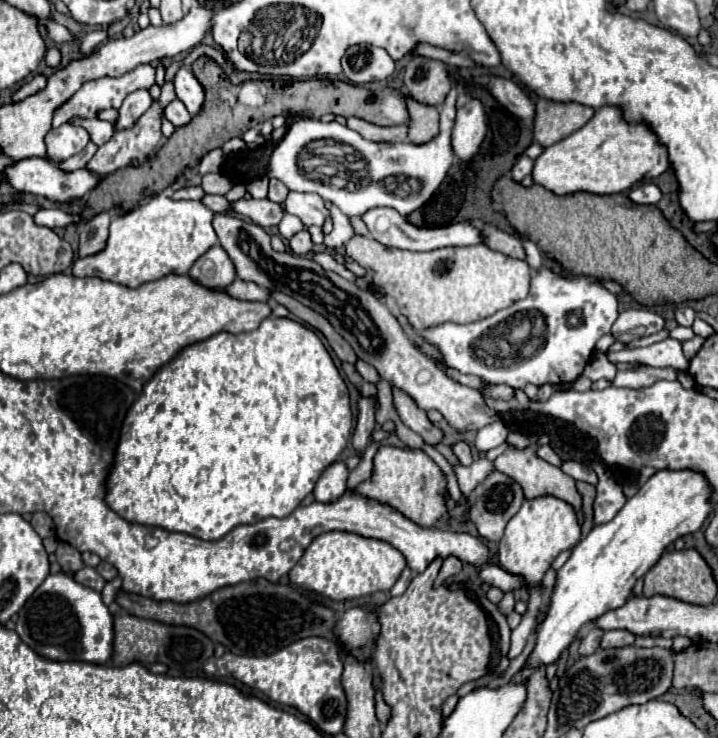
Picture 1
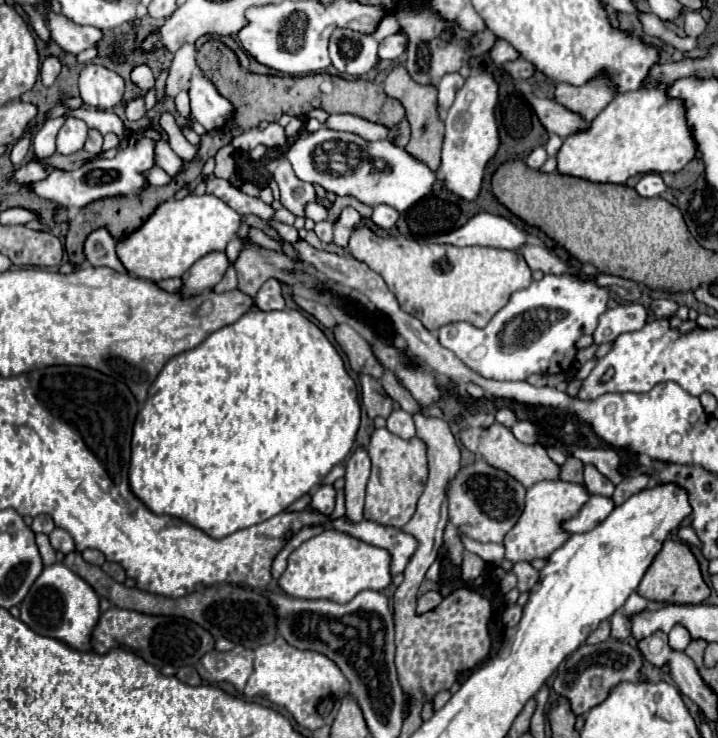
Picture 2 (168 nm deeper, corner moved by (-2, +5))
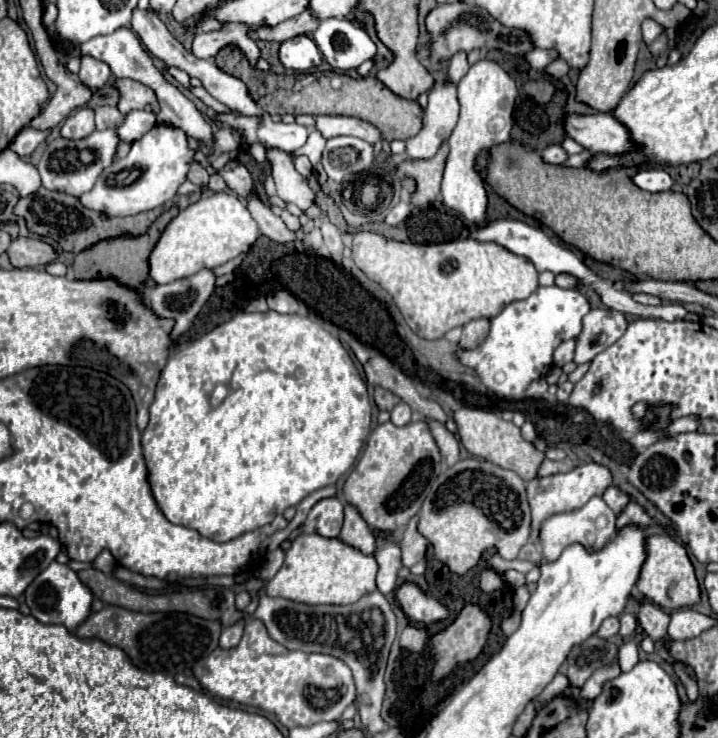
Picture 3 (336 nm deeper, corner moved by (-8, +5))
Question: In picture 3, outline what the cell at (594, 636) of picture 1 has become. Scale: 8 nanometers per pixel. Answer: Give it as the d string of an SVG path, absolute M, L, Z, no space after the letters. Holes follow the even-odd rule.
M608 617L604 623L602 623L602 627L598 629L598 637L602 637L602 639L610 639L610 637L614 637L616 633L618 633L618 629L620 629L620 621L618 621L618 617Z

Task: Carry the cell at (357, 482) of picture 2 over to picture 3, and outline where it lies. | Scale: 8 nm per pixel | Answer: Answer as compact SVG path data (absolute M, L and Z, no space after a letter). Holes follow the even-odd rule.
M350 505L344 507L344 515L346 515L346 519L344 519L344 527L342 527L340 539L346 545L358 549L364 555L374 555L376 537L372 533L372 529L366 525L366 521L362 521L358 511L352 509Z

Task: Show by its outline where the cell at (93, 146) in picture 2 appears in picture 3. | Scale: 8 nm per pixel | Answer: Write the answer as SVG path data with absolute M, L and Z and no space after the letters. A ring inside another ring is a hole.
M104 105L104 107L96 109L96 129L100 129L100 131L106 129L106 127L122 123L122 119L124 119L124 115L116 107Z

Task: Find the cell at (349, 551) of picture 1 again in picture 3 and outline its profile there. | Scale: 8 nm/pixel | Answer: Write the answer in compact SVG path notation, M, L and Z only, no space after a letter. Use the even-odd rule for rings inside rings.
M298 535L286 551L284 565L268 581L266 595L282 597L306 605L352 605L362 595L376 591L378 563L340 539L324 539L318 535Z

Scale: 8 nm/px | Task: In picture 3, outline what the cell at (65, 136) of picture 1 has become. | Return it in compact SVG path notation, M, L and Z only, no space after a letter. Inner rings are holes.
M90 107L78 109L62 125L62 137L66 139L82 139L92 131L94 131L94 111Z

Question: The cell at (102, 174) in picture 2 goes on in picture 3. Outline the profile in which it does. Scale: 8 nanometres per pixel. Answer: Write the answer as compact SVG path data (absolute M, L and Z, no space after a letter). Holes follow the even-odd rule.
M154 125L154 129L150 129L142 139L132 143L132 149L124 159L114 161L114 165L100 175L94 189L80 197L80 203L114 217L152 211L176 195L178 187L186 181L192 163L196 163L194 151L188 147L188 139L182 129Z

